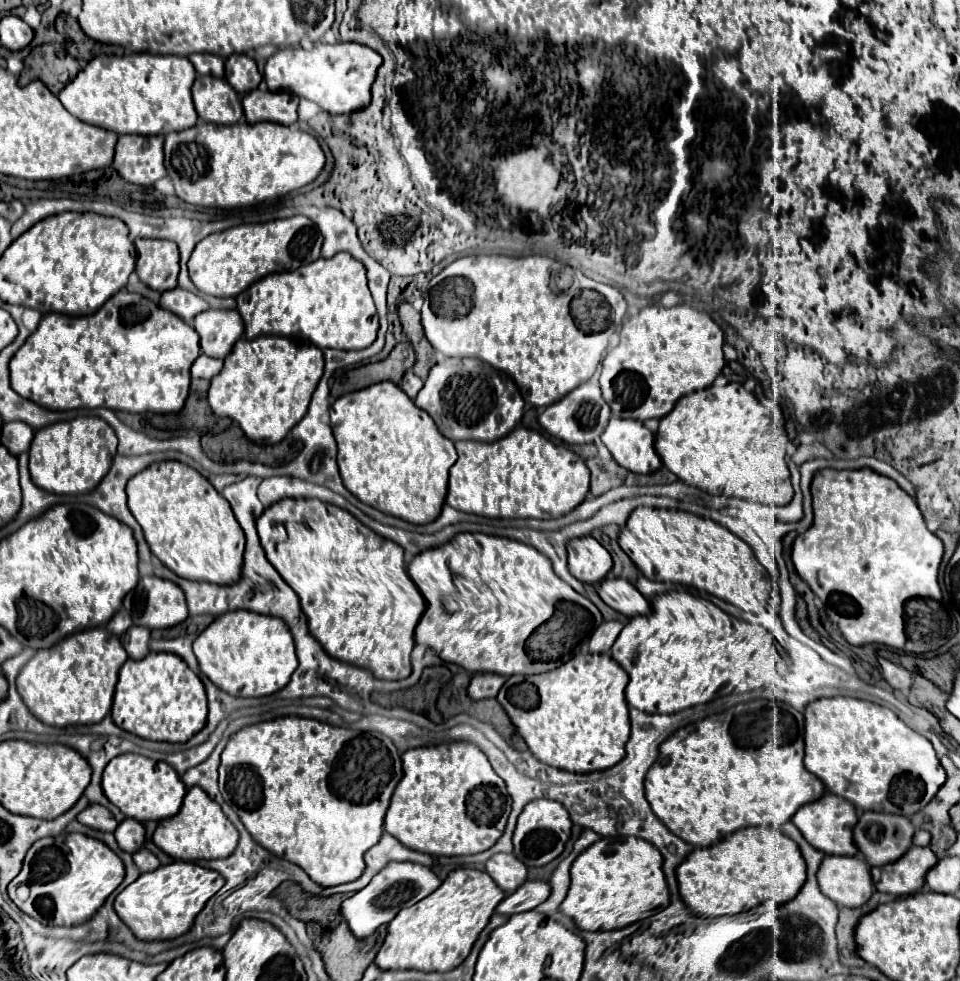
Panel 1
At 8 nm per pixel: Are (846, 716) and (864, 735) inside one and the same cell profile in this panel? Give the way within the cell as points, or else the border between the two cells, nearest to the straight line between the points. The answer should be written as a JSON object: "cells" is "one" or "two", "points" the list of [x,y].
{"cells":"one","points":[[864,725]]}

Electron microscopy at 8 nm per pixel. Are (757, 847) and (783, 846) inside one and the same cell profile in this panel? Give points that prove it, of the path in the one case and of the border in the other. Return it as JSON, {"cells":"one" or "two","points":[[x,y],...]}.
{"cells":"one","points":[[772,852]]}

